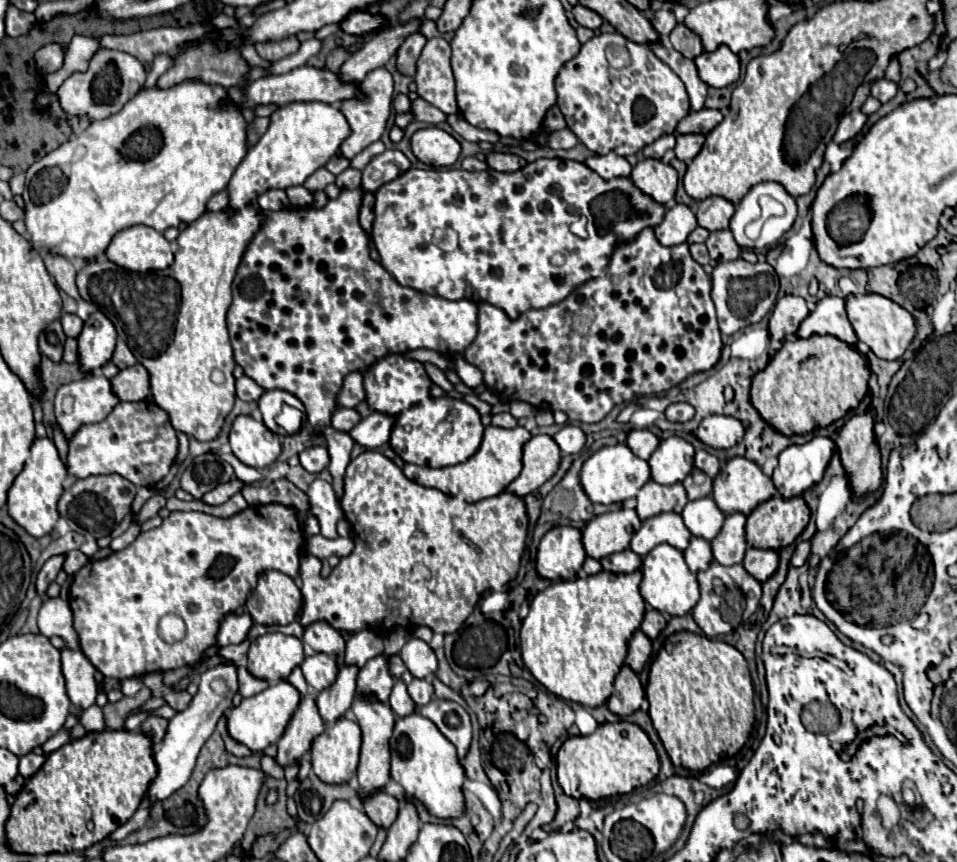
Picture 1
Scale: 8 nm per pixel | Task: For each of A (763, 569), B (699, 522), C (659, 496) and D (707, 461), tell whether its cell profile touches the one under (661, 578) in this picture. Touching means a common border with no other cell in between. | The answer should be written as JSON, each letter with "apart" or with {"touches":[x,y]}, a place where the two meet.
{"A":"apart","B":"apart","C":"apart","D":"apart"}

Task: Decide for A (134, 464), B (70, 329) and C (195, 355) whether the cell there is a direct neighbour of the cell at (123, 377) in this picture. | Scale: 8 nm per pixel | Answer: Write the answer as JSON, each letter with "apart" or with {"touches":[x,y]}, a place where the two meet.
{"A":{"touches":[133,401]},"B":"apart","C":{"touches":[147,372]}}

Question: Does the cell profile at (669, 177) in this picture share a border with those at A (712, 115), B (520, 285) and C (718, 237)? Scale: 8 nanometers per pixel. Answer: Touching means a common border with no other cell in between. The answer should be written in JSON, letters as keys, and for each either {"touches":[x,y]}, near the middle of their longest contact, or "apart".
{"A":"apart","B":{"touches":[645,194]},"C":"apart"}

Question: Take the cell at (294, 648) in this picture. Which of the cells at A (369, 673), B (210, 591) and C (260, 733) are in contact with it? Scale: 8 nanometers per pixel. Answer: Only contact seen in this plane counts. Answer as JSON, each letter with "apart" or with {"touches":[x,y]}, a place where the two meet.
{"A":"apart","B":"apart","C":{"touches":[277,682]}}

